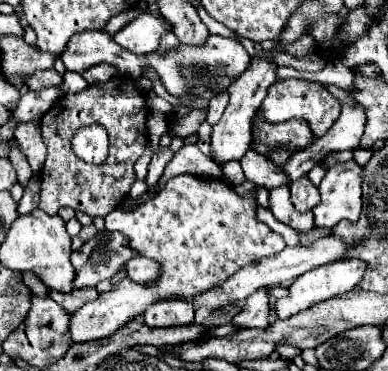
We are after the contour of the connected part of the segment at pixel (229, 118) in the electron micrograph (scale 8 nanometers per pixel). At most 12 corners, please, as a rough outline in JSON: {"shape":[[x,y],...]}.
{"shape":[[262,55],[228,87],[212,129],[216,163],[250,149],[250,119],[278,65]]}

